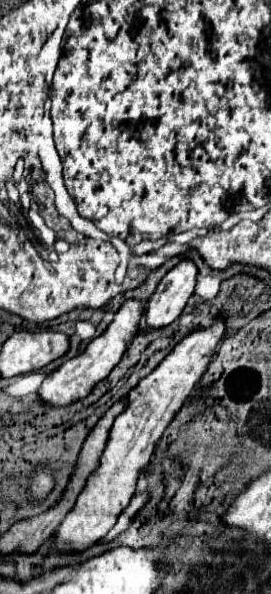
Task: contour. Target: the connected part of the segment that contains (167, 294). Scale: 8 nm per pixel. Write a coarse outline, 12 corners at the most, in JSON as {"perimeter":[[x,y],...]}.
{"perimeter":[[174,266],[146,304],[150,330],[172,324],[194,294],[198,270]]}

